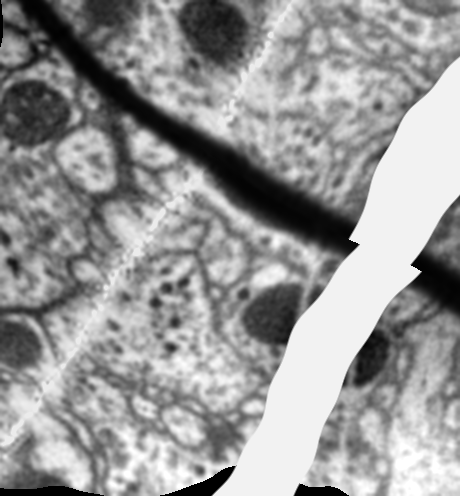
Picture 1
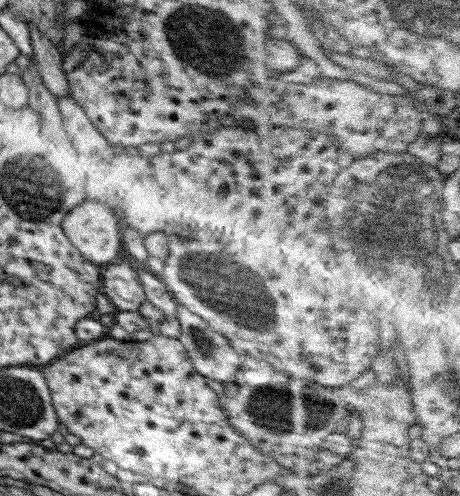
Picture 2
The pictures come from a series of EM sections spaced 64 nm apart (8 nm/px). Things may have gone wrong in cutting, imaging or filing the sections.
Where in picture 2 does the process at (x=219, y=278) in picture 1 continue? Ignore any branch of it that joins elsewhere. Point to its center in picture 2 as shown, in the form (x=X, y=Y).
(x=211, y=353)

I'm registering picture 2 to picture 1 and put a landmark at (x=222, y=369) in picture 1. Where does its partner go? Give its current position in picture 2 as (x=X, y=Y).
(x=225, y=458)

